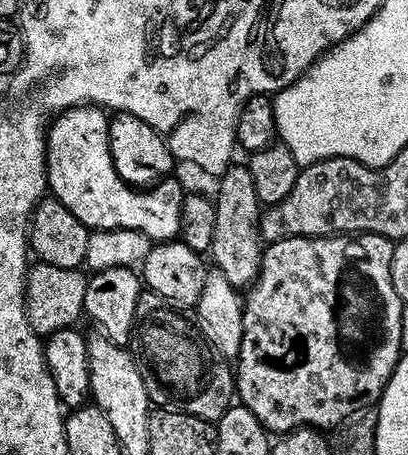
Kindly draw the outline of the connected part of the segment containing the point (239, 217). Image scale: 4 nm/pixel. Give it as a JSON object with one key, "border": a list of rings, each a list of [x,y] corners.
{"border":[[[234,162],[216,180],[217,195],[215,194],[215,237],[211,248],[213,255],[212,266],[220,271],[231,285],[245,289],[257,277],[261,267],[263,240],[261,237],[261,213],[263,204],[255,193],[255,181],[251,178],[248,166],[244,162]]]}

